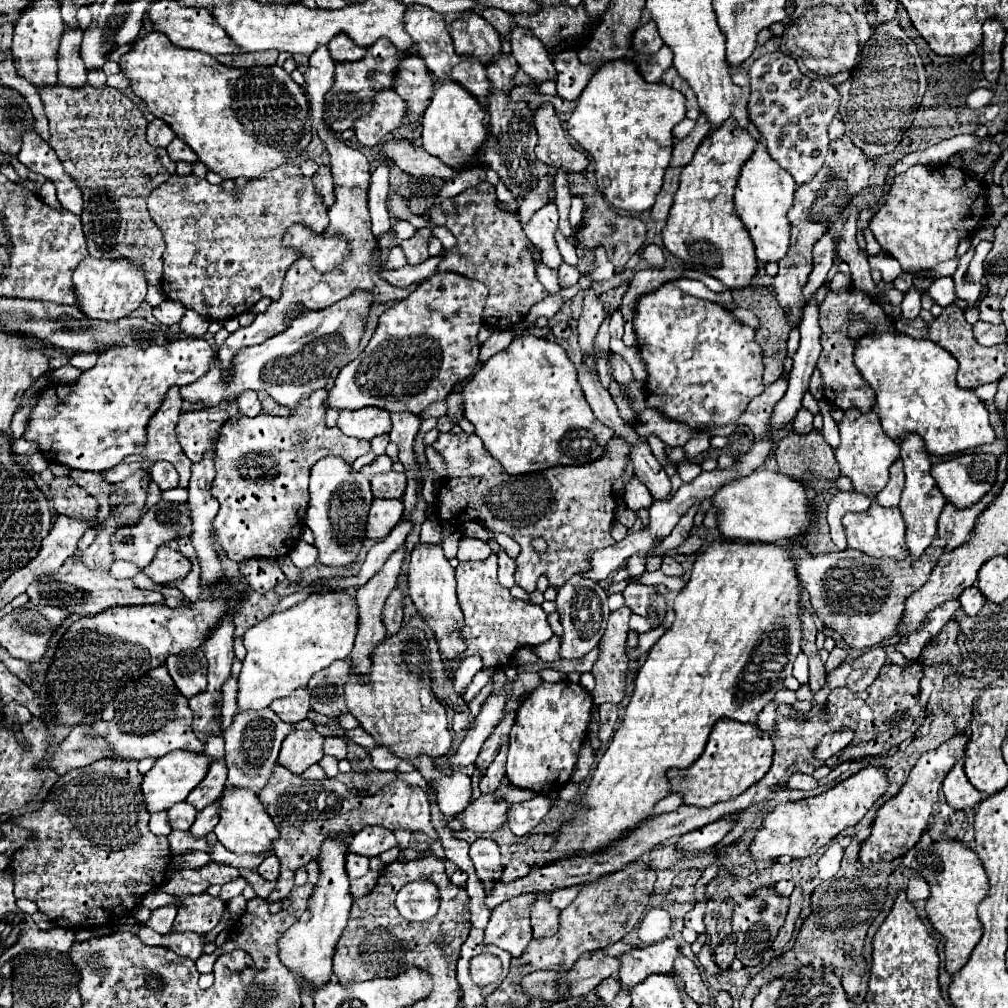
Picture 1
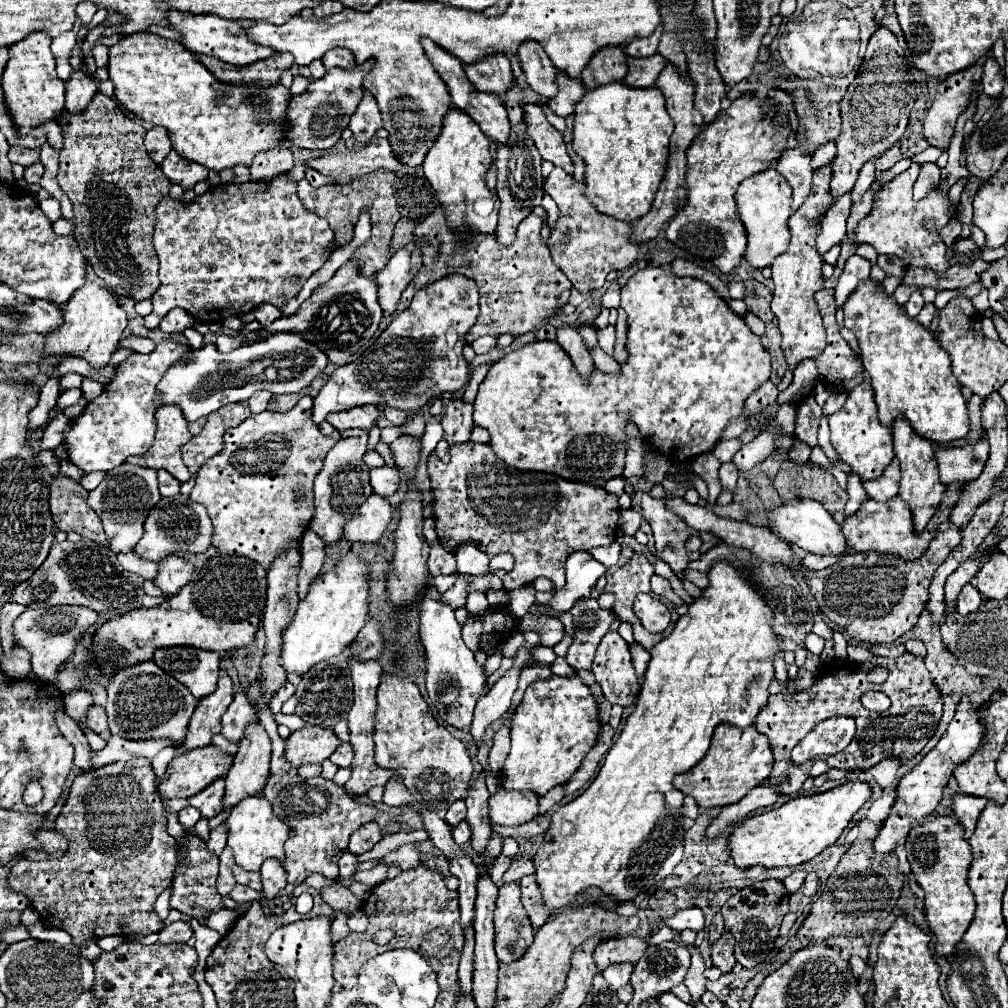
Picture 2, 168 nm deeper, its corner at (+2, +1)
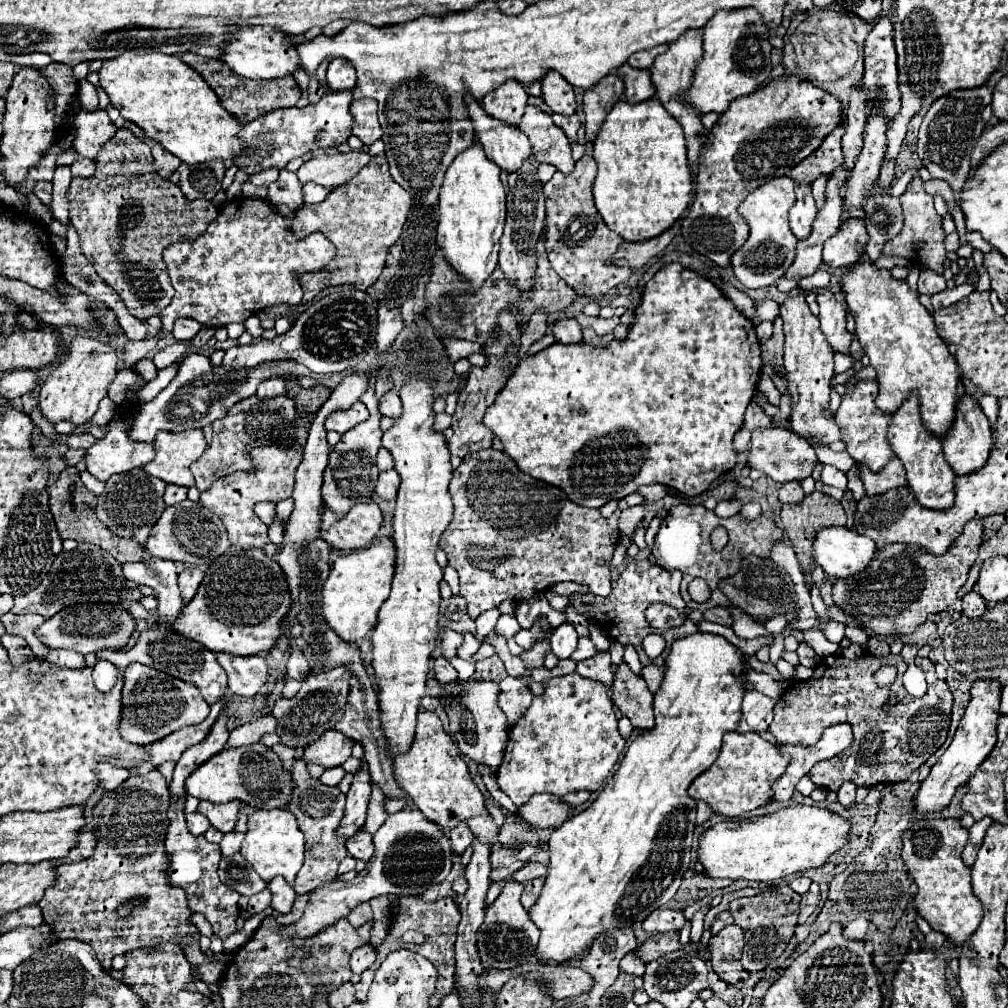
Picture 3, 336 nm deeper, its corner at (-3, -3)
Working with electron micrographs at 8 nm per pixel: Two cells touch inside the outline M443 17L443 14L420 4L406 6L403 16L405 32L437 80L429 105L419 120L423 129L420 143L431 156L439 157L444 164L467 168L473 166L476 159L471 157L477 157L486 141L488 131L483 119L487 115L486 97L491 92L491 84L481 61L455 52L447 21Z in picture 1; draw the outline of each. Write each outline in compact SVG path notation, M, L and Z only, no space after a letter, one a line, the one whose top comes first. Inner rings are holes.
M408 5L403 16L405 32L413 40L419 56L423 58L423 62L437 81L444 81L445 78L451 77L463 85L469 93L478 97L480 105L485 107L488 92L491 92L485 66L472 56L461 56L455 52L447 21L443 17L443 14L436 13L434 9L427 8L425 5Z
M451 77L437 81L429 105L419 120L423 129L420 143L431 156L439 157L450 167L473 166L476 159L471 157L477 157L488 134L483 123L486 115L486 108L480 105L478 97L469 93L459 82Z

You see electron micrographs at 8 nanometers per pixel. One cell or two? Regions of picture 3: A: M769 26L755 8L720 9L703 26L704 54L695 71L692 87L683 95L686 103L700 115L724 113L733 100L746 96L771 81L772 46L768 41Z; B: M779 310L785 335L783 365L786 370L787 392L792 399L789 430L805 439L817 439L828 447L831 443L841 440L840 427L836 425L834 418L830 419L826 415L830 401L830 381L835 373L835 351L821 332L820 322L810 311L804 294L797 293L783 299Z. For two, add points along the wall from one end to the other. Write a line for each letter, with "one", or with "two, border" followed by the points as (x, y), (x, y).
A: one
B: one

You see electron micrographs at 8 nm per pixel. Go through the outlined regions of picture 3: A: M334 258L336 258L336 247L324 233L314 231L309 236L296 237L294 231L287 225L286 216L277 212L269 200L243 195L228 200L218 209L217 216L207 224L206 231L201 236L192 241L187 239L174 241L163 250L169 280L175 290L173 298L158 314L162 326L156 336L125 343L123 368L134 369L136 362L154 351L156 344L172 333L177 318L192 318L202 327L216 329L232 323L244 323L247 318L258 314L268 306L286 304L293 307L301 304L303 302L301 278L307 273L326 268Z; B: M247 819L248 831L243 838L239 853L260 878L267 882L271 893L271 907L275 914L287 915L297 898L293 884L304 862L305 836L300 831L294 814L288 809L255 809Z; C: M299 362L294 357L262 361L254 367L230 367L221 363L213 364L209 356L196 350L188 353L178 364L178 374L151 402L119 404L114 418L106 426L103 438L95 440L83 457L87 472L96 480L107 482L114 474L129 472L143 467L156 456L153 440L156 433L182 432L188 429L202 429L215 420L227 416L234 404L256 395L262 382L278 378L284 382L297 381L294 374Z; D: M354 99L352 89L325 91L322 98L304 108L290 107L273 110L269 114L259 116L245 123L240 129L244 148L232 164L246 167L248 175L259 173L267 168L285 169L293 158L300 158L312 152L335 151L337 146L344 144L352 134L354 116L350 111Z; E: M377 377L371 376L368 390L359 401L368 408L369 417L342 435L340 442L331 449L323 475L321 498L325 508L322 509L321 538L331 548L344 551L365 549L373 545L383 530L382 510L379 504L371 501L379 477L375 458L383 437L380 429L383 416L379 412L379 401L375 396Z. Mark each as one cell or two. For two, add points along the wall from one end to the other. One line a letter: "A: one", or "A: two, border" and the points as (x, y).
A: one
B: two, border (267, 883), (275, 875), (281, 875), (292, 885)
C: two, border (138, 404), (129, 435), (138, 441), (152, 442)
D: one
E: two, border (370, 501), (356, 503), (340, 518), (325, 507)

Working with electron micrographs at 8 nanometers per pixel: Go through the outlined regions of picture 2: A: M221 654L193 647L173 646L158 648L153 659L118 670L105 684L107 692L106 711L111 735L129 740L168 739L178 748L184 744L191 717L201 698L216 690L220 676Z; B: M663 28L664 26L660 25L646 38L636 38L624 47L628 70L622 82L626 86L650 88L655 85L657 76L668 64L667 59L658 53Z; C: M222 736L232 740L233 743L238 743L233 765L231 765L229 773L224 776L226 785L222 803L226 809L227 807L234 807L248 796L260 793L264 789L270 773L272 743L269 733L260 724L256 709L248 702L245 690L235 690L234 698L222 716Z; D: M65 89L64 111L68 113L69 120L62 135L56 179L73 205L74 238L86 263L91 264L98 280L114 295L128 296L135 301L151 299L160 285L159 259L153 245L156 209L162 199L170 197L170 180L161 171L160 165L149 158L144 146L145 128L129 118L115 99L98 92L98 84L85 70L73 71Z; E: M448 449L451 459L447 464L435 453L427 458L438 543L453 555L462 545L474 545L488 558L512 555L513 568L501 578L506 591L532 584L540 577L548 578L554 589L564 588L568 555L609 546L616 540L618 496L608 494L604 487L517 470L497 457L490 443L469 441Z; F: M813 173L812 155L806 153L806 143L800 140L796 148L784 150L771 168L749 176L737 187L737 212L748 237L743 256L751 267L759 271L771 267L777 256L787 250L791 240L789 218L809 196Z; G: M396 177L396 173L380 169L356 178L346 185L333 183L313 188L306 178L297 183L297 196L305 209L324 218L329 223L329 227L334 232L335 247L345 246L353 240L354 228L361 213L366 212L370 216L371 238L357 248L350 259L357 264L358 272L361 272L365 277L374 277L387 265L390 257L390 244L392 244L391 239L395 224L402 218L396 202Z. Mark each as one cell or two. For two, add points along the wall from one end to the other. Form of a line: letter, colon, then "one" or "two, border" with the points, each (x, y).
A: two, border (152, 661), (180, 681), (198, 700)
B: two, border (657, 53), (647, 57), (626, 57)
C: two, border (258, 717), (244, 730), (239, 743)
D: two, border (98, 92), (82, 112), (68, 113)
E: one
F: two, border (773, 165), (791, 188), (790, 208), (793, 211)
G: one

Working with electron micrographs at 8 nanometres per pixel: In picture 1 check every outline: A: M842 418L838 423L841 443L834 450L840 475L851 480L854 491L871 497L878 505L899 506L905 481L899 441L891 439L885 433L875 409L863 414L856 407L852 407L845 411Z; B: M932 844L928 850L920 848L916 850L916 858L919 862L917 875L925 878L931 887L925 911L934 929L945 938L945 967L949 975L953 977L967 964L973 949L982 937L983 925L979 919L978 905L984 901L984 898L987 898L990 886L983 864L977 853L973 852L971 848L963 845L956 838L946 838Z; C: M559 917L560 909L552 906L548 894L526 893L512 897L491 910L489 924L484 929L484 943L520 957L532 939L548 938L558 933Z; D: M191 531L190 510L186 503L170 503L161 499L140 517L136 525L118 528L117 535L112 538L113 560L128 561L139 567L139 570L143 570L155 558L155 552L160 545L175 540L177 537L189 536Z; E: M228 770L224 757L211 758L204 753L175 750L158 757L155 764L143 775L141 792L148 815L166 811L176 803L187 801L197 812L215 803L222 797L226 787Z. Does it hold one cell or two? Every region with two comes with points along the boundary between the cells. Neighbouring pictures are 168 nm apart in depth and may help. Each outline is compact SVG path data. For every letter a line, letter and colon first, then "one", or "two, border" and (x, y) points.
A: two, border (899, 458), (890, 465), (889, 478), (876, 495), (875, 500)
B: one
C: two, border (536, 894), (529, 912), (529, 924), (534, 938)
D: one
E: two, border (212, 758), (205, 775), (186, 797), (186, 800)

